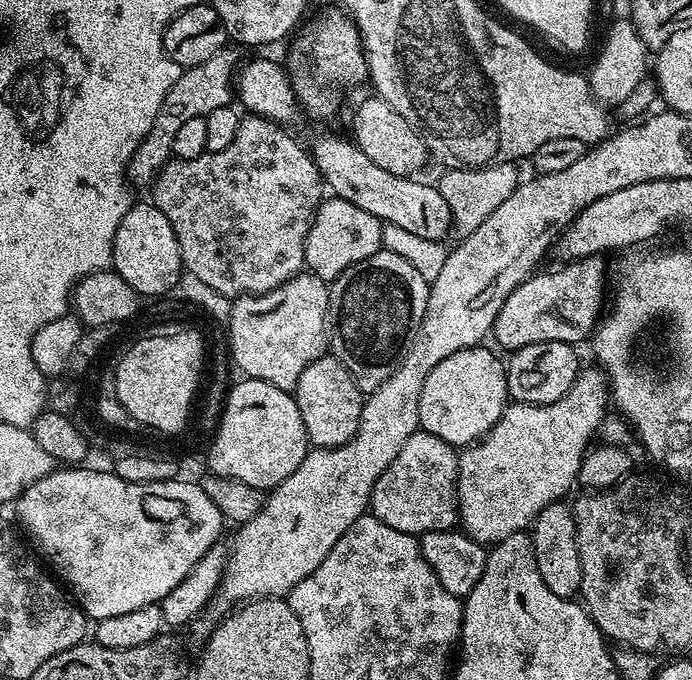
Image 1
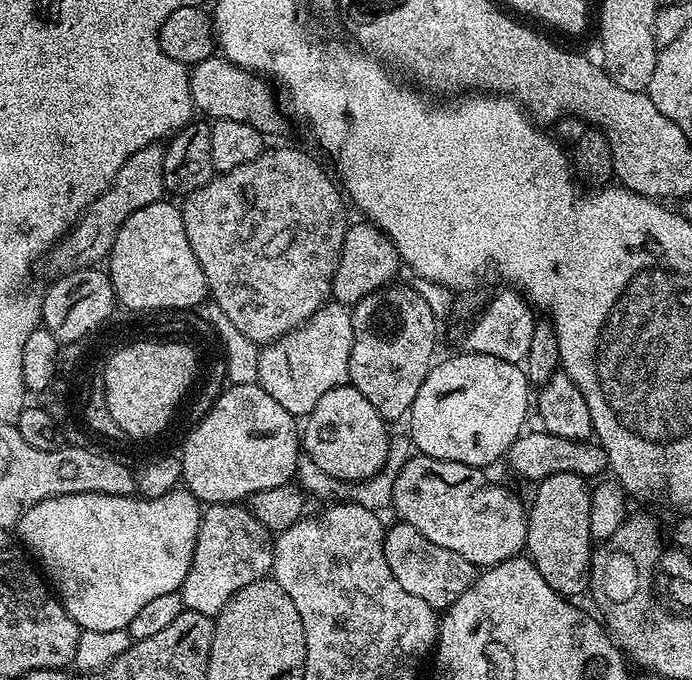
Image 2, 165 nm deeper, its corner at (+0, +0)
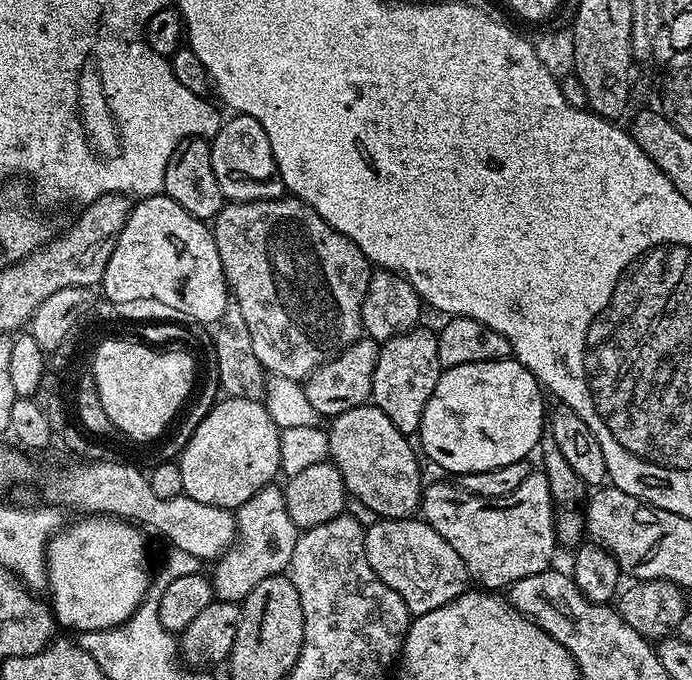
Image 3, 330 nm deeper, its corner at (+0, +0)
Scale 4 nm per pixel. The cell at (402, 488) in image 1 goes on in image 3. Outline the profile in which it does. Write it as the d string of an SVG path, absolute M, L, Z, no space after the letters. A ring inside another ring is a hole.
M529 471L526 482L522 482L522 486L502 498L478 498L462 491L455 483L432 484L429 488L427 485L420 497L419 511L424 523L438 530L438 534L442 534L442 538L446 538L450 546L454 546L469 577L475 583L477 580L481 589L504 590L522 578L530 578L530 574L542 574L553 567L552 555L558 549L556 510L550 494L550 482L544 477L543 471Z

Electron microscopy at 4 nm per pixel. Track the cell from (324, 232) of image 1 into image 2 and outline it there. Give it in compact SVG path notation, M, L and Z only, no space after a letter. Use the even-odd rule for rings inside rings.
M371 222L349 223L344 236L344 249L332 279L331 299L337 304L357 304L366 294L377 292L397 279L396 271L402 268L402 261L394 242L382 229Z

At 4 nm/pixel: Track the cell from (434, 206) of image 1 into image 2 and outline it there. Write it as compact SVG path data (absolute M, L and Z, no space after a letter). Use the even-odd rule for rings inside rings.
M214 54L202 62L191 65L188 81L193 109L197 113L205 112L208 115L205 117L209 121L246 122L254 126L254 130L265 134L283 130L284 120L280 117L282 104L273 85L265 77L255 72L248 72L245 68L240 68L234 62L230 62L224 55Z

